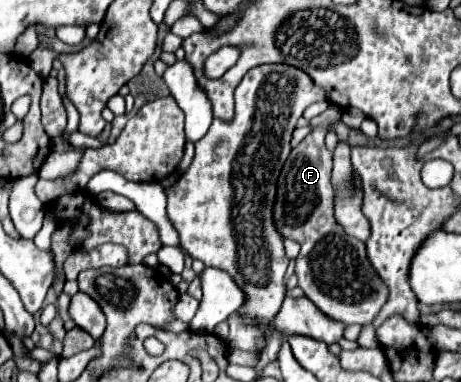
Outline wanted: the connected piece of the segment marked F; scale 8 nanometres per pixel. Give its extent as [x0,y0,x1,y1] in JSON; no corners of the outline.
[273,107,389,325]

